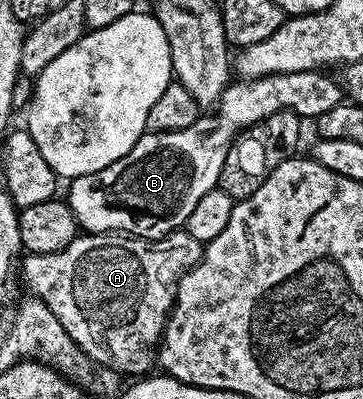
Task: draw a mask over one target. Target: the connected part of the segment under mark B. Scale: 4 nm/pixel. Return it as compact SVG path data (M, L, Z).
M309 69L295 73L273 73L255 81L238 79L227 85L213 112L199 116L198 121L192 123L192 127L184 127L171 133L143 133L142 138L132 147L132 151L116 159L116 163L95 173L73 178L69 182L68 204L72 215L78 220L79 230L107 235L121 231L131 237L140 237L143 241L158 241L169 233L178 232L185 226L188 215L192 215L196 203L200 203L200 199L204 199L208 191L218 188L224 159L239 134L268 115L276 115L276 111L287 109L297 117L316 119L324 115L324 111L332 111L332 107L343 104L343 86L337 80L334 82L326 73L329 72Z

